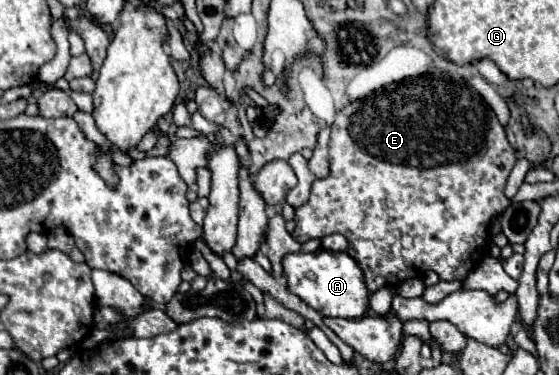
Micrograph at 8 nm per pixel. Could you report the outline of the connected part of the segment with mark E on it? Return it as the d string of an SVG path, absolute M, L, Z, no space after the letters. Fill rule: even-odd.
M434 72L434 74L422 74L416 78L402 80L398 84L388 84L386 88L368 94L366 98L354 100L348 106L344 106L334 124L332 124L332 140L330 140L330 176L324 180L316 180L312 184L312 194L306 204L296 208L296 230L292 232L292 238L300 244L312 240L312 238L324 238L328 234L342 234L348 240L348 254L360 264L366 286L370 292L386 286L400 286L402 282L410 278L424 278L426 272L434 270L440 280L462 280L468 276L468 272L484 258L490 254L490 244L492 244L492 232L488 232L492 220L502 214L510 200L504 196L504 184L506 178L516 162L516 150L508 144L506 132L502 124L498 122L496 114L492 108L486 104L486 100L462 78L452 78L446 72ZM406 236L410 238L410 244L406 246Z

